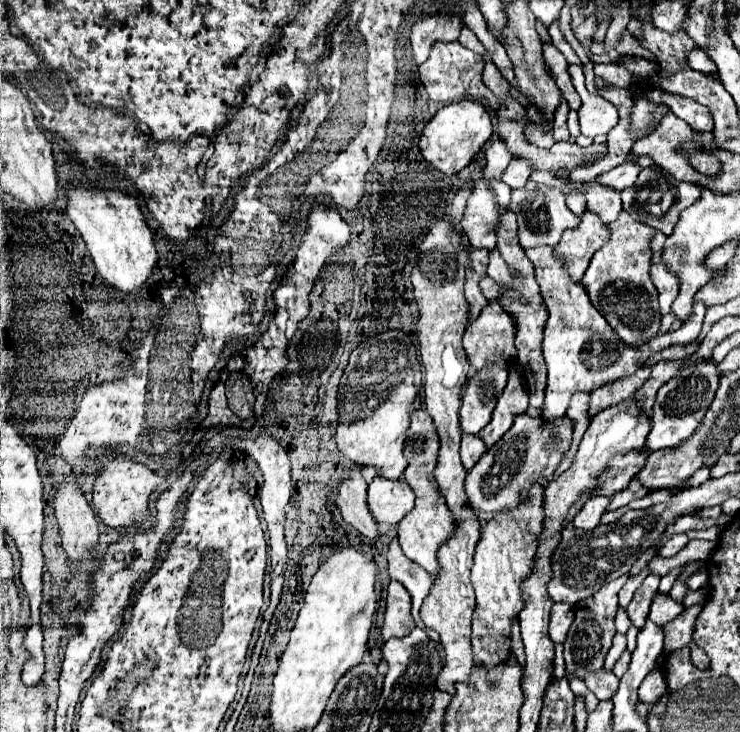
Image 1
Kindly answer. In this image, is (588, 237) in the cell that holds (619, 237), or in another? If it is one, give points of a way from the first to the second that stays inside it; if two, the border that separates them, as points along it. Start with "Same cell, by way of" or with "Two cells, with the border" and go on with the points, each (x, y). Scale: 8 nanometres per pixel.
Two cells, with the border (580, 282), (594, 253), (608, 241), (608, 226)

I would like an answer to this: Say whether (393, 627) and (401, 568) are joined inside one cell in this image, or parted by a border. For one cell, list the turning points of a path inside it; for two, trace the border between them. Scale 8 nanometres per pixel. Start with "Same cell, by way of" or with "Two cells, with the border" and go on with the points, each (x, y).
Two cells, with the border (391, 580), (398, 580), (410, 592), (411, 614), (414, 618), (415, 627)

